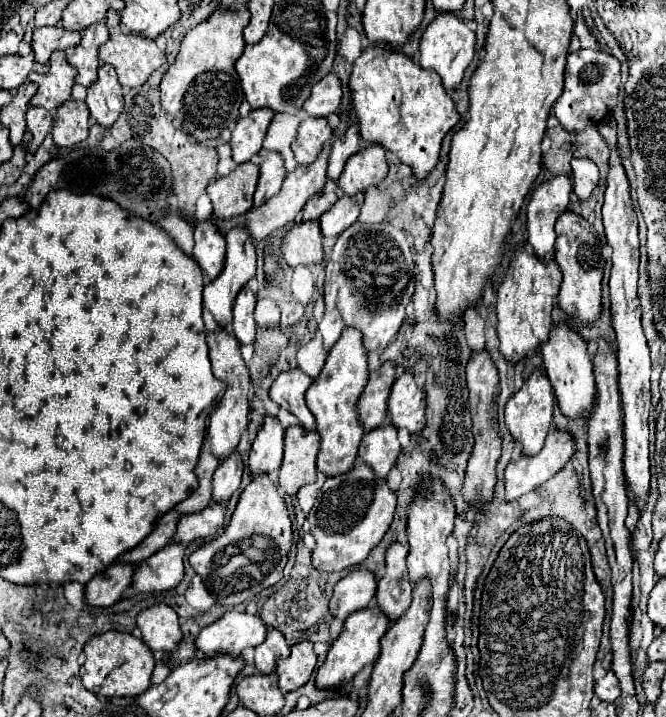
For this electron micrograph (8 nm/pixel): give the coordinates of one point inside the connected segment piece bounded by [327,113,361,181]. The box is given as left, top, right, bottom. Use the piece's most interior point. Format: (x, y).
(343, 149)

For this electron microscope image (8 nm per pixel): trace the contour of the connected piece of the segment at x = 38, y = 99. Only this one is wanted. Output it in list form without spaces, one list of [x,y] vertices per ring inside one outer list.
[[[55,51],[51,55],[49,67],[51,69],[47,75],[39,75],[39,73],[29,75],[29,79],[39,85],[35,97],[31,99],[31,105],[41,105],[47,111],[57,109],[71,97],[71,87],[75,83],[75,75],[77,75],[77,69],[73,69],[67,63],[63,51]]]

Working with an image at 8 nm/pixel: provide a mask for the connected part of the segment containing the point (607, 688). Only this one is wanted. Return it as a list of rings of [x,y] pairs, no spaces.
[[[609,669],[601,679],[595,681],[595,695],[601,699],[601,701],[615,701],[619,697],[619,681],[615,677],[615,673]]]

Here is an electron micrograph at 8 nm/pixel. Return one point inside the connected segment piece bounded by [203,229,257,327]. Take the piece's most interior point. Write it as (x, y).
(218, 296)

